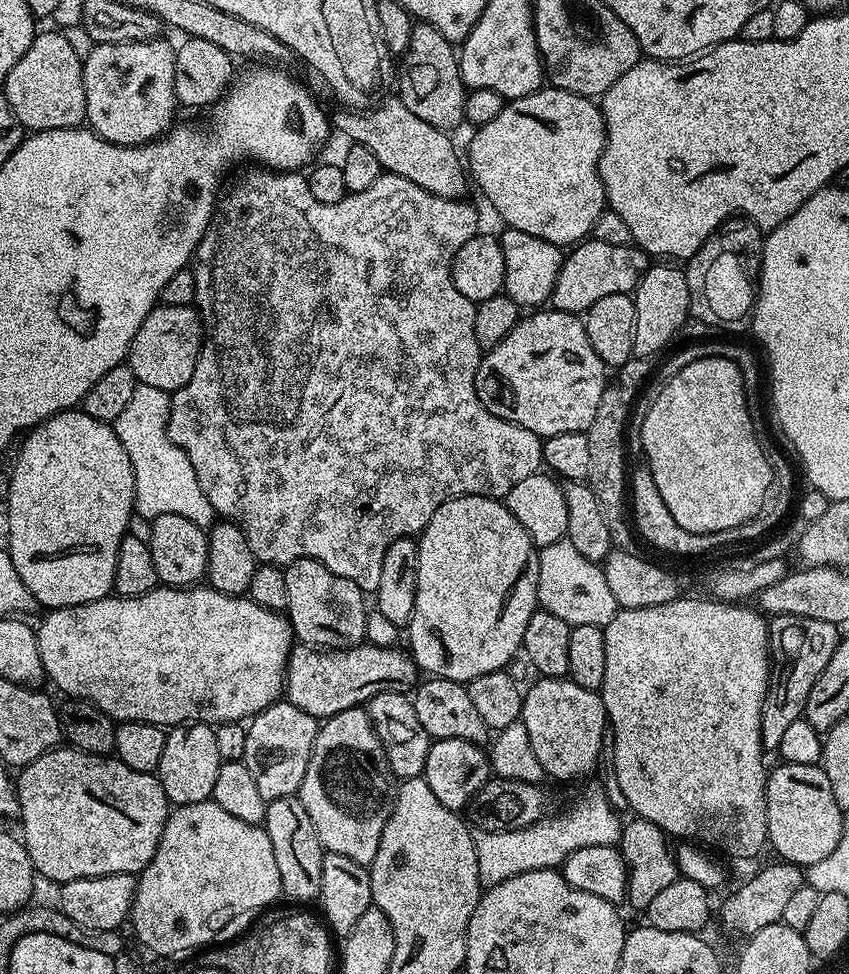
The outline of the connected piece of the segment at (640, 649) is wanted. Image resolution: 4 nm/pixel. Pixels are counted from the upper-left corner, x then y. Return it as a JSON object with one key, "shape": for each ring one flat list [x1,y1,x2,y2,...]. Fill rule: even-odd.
{"shape":[[677,598,677,599,674,599,674,600,671,600,671,601,670,601,670,602,666,602,666,603,665,603,665,604,663,604,663,605,662,605,662,606,646,606,646,607,645,607,645,608,620,608,620,609,619,609,619,611,617,611,617,614,616,614,616,616,615,616,615,618,614,618,614,619,613,619,613,620,611,620,611,621,610,621,610,623,608,623,608,624,606,624,606,625,603,625,603,629,604,629,604,637,605,637,605,638,606,638,606,678,602,678,602,686,601,686,601,687,600,687,600,688,599,688,599,689,598,689,598,691,599,691,599,693,600,693,600,697,602,697,602,699,604,699,604,709,605,709,605,710,606,710,606,714,607,714,607,715,608,715,608,722,609,722,609,725,610,725,610,752,611,752,611,748,612,748,612,768,613,768,613,770,614,770,614,771,616,771,616,784,617,784,617,786,618,786,618,787,620,787,620,792,621,792,621,794,622,794,622,795,624,795,624,800,625,800,625,802,626,802,626,803,628,803,628,804,629,804,629,806,630,806,630,807,632,807,632,808,633,808,633,810,634,810,634,811,636,811,636,812,633,812,633,813,635,813,635,815,636,815,636,816,637,816,637,817,639,817,639,819,642,819,642,820,649,820,649,821,650,821,650,822,654,822,654,826,658,826,658,827,659,827,659,828,660,828,660,829,661,829,661,830,662,830,662,831,664,831,664,832,665,832,665,833,666,833,666,834,667,834,667,835,668,835,668,836,669,836,669,837,672,837,672,838,675,838,675,836,680,836,680,837,676,837,676,838,679,838,679,839,680,839,680,840,681,840,681,841,684,841,684,842,699,842,699,843,700,843,700,844,701,844,701,845,704,845,704,846,709,846,709,845,708,845,708,844,713,844,713,846,714,846,714,847,716,847,716,848,721,848,721,850,722,850,722,851,724,851,724,852,725,852,725,854,726,854,726,855,728,855,728,856,733,856,733,858,734,858,734,859,736,859,736,860,748,860,748,859,750,859,750,858,751,858,751,856,756,856,756,855,758,855,758,854,759,854,759,852,760,852,760,851,762,851,762,850,763,850,763,848,766,848,766,845,767,845,767,844,768,844,768,823,767,823,767,822,766,822,766,786,767,786,767,785,768,785,768,774,769,774,769,769,768,769,768,768,767,768,767,767,765,767,765,768,764,768,764,755,766,755,766,749,765,749,765,747,764,747,764,743,763,743,763,742,762,742,762,706,763,706,763,705,764,705,764,699,765,699,765,698,766,698,766,694,767,694,767,693,768,693,768,690,769,690,769,687,770,687,770,649,769,649,769,647,768,647,768,620,767,620,767,619,766,619,766,616,765,616,765,613,763,613,763,612,761,612,761,611,759,611,759,610,757,610,757,609,756,609,756,608,755,608,755,607,752,607,752,608,753,608,753,609,752,609,752,608,746,608,746,607,750,607,750,606,745,606,745,605,744,605,744,604,743,604,743,603,740,603,740,602,725,602,725,601,723,601,723,600,718,600,718,599,715,599,715,598,707,598,707,599,708,599,708,600,684,600,684,599,685,599,685,598]]}

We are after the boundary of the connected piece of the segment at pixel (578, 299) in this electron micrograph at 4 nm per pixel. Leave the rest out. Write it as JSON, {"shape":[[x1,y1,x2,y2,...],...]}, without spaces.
{"shape":[[585,239,565,255,558,270,558,280,554,282,551,307,558,312,583,314,590,306,594,306,594,302,610,298,610,294,635,293,636,287,640,285,642,277,648,273,649,267,648,253,632,244,610,246,610,242]]}

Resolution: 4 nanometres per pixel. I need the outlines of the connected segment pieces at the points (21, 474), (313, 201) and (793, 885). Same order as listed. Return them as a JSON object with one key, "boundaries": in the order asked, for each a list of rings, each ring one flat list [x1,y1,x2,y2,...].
{"boundaries":[[[69,410,54,414,49,420,44,420,36,425,23,437,24,445,20,448,20,453,16,456,16,465,10,468,11,480,9,482,9,494,6,501,8,507,8,541,6,547,12,556,14,570,18,570,18,578,26,582,26,590,36,599,37,605,45,609,69,608,78,606,86,602,100,600,104,596,113,595,114,578,116,577,116,567,118,566,118,546,122,538,129,531,128,523,134,517,134,505,136,502,136,483,134,482,134,466,130,466,130,454,118,442,116,429,111,423,90,418,82,410]],[[252,166,252,169,227,192,228,189,217,199,210,226,202,242,196,248,196,255,190,265,196,283,195,307,200,313,200,323,204,326,204,344,200,347,198,366,194,366,194,374,190,374,190,382,186,382,186,386,182,386,177,392,171,393,172,405,168,415,168,436,178,447,186,450,186,458,190,458,190,466,194,466,194,474,198,474,198,486,202,486,202,494,210,498,210,506,215,510,217,517,240,525,240,529,246,534,246,542,250,542,250,550,260,564,287,566,298,558,314,558,322,562,326,570,334,570,334,574,342,574,342,578,350,578,350,582,354,582,354,586,358,586,361,592,375,594,381,581,383,555,386,554,387,548,396,539,412,538,423,532,430,518,434,518,434,510,438,510,442,502,459,496,507,497,508,492,514,490,518,482,522,482,522,478,530,478,542,468,541,437,535,436,533,432,514,422,490,414,490,410,482,406,476,393,476,371,482,355,482,350,474,338,476,304,470,298,466,298,466,294,462,294,458,286,454,286,452,259,456,257,456,251,459,248,466,246,470,238,478,235,479,228,476,227,480,224,480,216,476,213,474,205,467,204,469,202,467,199,447,200,438,194,430,194,430,190,422,190,422,186,414,186,414,182,406,178,391,174,380,175,374,182,374,186,346,195,342,198,342,202,333,204,318,202,318,198,310,194,307,175,299,171,278,172,263,166]],[[775,862,776,864,768,864,765,868,760,868,741,888,736,888,724,900,724,905,719,905,718,920,720,916,720,924,732,936,741,936,747,938,753,936,758,930,762,930,762,926,770,926,771,924,779,924,783,921,786,914,786,901,797,892,806,882,806,872,801,865,790,864,787,862]]]}

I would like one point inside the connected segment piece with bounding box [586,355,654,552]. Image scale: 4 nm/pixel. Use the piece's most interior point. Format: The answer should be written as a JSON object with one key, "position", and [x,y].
{"position":[607,478]}

